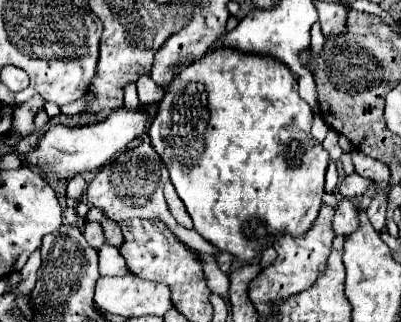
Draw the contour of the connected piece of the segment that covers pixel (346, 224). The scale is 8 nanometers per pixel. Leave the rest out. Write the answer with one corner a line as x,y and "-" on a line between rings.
341,200
331,222
333,232
341,236
349,236
351,232
355,232
359,226
357,214
359,214
359,204
355,200

